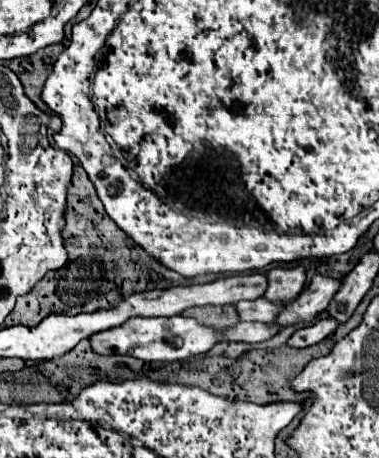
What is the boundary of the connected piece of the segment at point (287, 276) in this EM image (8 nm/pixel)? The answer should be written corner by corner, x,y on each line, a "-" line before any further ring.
288,265
288,267
272,267
268,271
268,289
264,293
270,301
286,301
290,303
304,287
306,271
302,265

